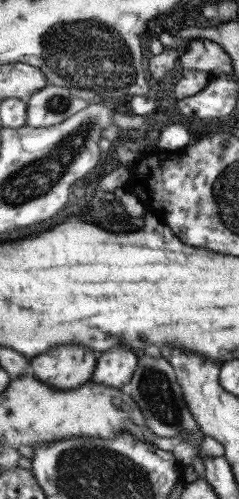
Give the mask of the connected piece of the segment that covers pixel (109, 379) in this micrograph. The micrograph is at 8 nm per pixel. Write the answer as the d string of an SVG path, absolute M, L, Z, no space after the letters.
M112 349L102 355L93 379L100 384L123 388L134 379L139 363L134 351Z

